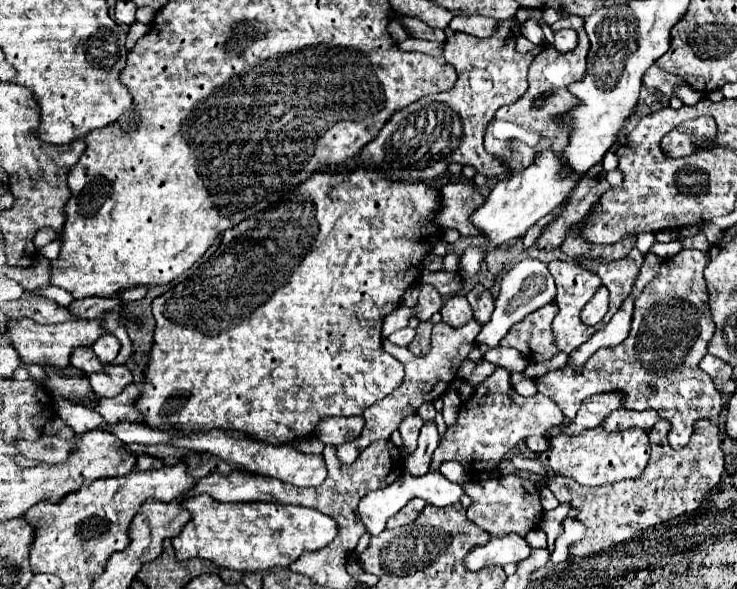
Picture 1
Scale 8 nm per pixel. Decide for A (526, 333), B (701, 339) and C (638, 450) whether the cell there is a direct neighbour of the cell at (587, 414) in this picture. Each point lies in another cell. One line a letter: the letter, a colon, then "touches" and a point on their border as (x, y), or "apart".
A: apart
B: touches (598, 393)
C: touches (580, 431)

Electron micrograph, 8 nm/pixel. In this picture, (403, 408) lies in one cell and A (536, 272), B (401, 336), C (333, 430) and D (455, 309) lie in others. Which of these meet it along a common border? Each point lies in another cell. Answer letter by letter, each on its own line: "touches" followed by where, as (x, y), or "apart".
A: touches (477, 334)
B: touches (395, 343)
C: touches (357, 436)
D: touches (453, 326)

